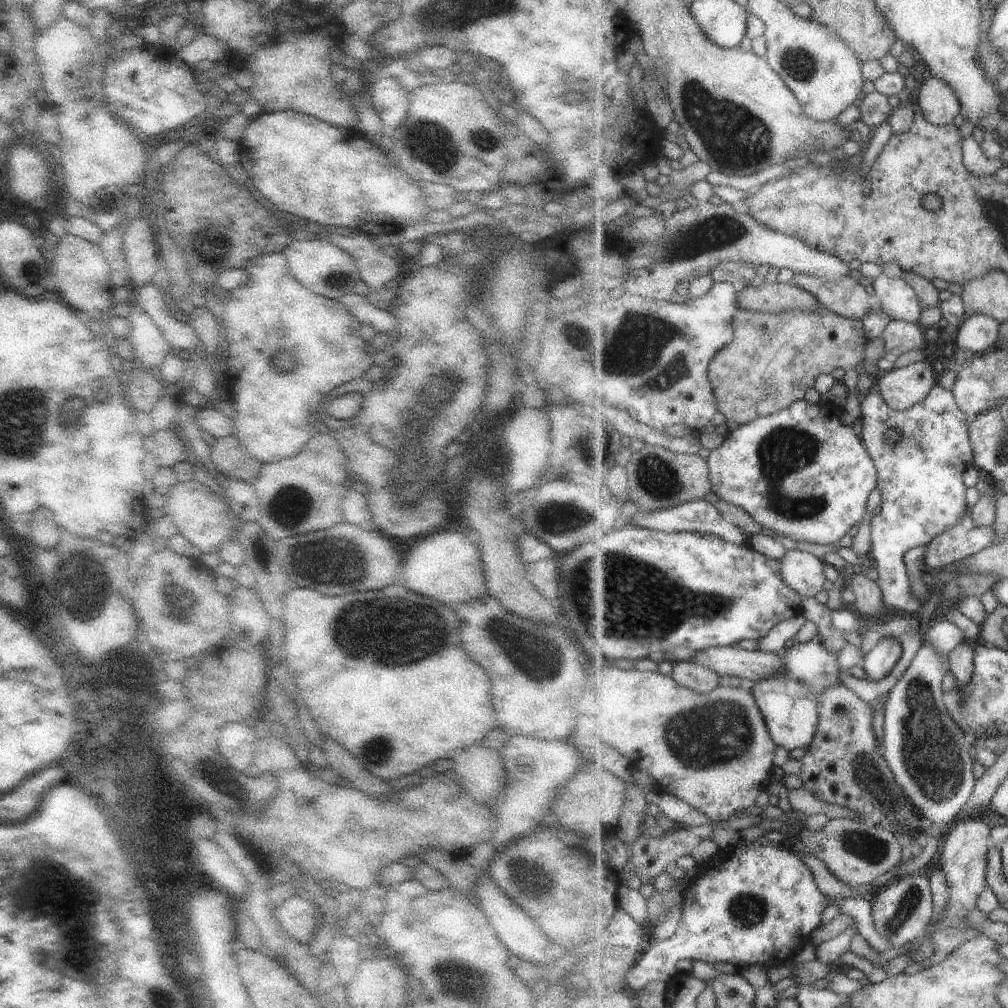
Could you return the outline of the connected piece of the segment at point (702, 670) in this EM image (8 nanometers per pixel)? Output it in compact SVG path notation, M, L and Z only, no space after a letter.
M676 661L673 664L672 676L684 686L700 691L712 692L722 684L723 676L714 669L696 661Z

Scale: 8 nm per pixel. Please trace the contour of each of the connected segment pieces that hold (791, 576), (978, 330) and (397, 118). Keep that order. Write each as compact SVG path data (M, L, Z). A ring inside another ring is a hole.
M792 549L780 562L781 575L803 598L818 596L824 590L827 562L813 553Z
M979 314L968 316L958 328L957 346L972 350L974 355L993 349L1000 337L1000 324L995 316Z
M388 75L378 79L373 86L372 98L387 132L392 134L404 122L409 113L410 91L397 76Z

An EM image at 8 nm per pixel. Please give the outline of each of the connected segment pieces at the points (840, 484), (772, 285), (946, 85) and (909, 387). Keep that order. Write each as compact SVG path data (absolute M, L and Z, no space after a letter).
M802 399L780 412L741 425L738 430L730 432L727 441L720 448L713 450L707 459L711 466L711 479L715 494L744 507L750 514L753 514L756 522L759 522L764 528L770 528L782 537L788 536L796 541L806 540L816 544L838 544L846 534L852 532L854 526L859 528L866 515L873 516L872 513L866 513L866 502L868 502L870 494L874 492L874 488L879 486L879 468L871 457L869 448L863 441L863 436L858 436L852 426L842 424L842 414L844 414L843 408L836 404L818 402L812 405L808 400Z
M764 281L760 286L750 285L739 292L739 306L765 313L783 313L784 311L813 311L822 305L819 298L793 282L783 283Z
M933 76L920 89L918 103L930 122L950 125L964 115L962 99L951 83Z
M924 360L885 372L875 384L881 388L888 405L904 410L924 402L938 382L936 368Z

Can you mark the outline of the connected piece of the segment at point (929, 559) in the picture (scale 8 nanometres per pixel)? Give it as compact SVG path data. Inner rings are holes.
M971 512L968 513L964 522L951 526L951 529L928 545L925 561L929 571L940 571L982 552L994 544L996 536L995 524L989 527L978 526Z

